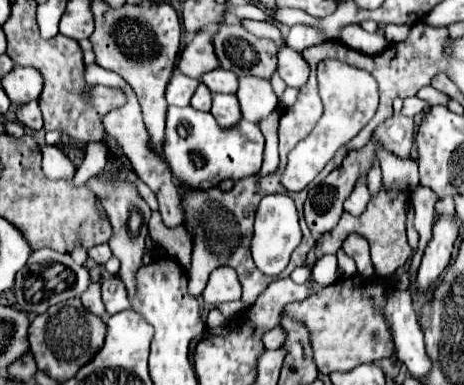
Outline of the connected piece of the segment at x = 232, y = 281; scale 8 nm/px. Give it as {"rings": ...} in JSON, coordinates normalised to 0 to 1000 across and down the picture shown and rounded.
{"rings":[[[468,696],[463,706],[455,706],[446,748],[438,753],[442,790],[468,795],[494,779],[515,779],[515,774],[519,774],[519,738],[502,696]]]}

